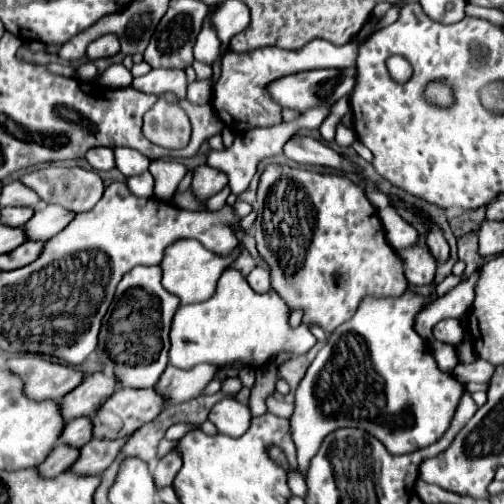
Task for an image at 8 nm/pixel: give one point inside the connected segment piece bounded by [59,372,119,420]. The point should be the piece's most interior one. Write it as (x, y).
(85, 400)

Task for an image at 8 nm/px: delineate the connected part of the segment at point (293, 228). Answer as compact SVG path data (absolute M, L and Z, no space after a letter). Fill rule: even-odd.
M269 164L265 168L265 172L261 174L261 182L259 182L259 190L257 190L257 202L255 202L255 210L257 210L257 220L255 220L255 230L253 230L253 236L255 236L255 242L257 242L257 252L259 252L259 258L269 266L271 270L271 288L285 300L285 304L289 306L289 310L303 310L303 324L305 326L319 326L325 330L325 334L331 334L337 326L341 326L345 320L349 320L361 298L363 296L399 296L405 292L407 288L407 280L403 276L403 266L401 266L401 260L397 258L395 250L389 246L387 238L385 238L385 230L381 226L381 220L377 216L377 210L371 206L371 202L367 200L365 196L365 190L351 182L349 178L345 176L339 176L339 174L317 174L317 172L311 172L311 170L305 170L305 168L293 168L293 166L279 166L279 164ZM335 272L341 274L341 278L337 280L335 278Z

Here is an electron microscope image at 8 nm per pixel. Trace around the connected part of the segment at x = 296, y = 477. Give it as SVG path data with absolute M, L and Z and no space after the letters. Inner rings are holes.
M293 470L293 472L295 472L295 474L289 476L289 488L291 488L291 492L293 492L295 496L305 498L305 496L307 496L307 484L305 484L305 480L303 480L303 476L301 476L299 470Z

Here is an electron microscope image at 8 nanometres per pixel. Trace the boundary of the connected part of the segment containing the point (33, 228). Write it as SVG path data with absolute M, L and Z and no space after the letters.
M57 204L39 208L35 216L25 224L25 228L29 230L29 240L49 240L59 234L73 218L75 214L71 210L65 210Z

